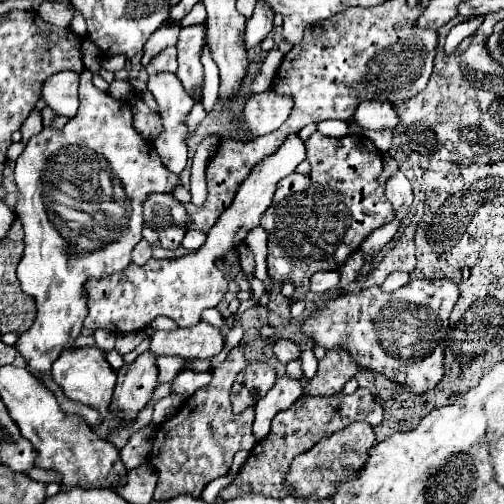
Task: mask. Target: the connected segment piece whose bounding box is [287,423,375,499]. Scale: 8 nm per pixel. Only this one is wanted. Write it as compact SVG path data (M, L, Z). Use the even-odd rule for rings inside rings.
M353 423L323 441L319 441L313 449L307 453L295 457L295 461L289 467L287 483L293 485L295 497L311 497L311 499L325 499L335 493L335 485L345 481L349 475L355 475L367 461L367 451L375 445L375 433L373 427L367 423Z

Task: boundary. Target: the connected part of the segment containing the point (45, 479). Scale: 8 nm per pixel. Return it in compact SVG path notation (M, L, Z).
M33 467L30 470L26 471L25 474L33 479L33 481L41 481L41 483L61 483L61 475L59 473L55 473L55 471L45 471L45 469L37 469L37 467Z

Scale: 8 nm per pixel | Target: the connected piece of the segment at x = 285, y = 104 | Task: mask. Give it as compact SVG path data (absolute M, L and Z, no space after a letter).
M267 89L263 93L255 93L245 103L245 125L253 135L265 135L275 131L285 123L291 113L291 97L283 97L283 93L275 93L275 89Z

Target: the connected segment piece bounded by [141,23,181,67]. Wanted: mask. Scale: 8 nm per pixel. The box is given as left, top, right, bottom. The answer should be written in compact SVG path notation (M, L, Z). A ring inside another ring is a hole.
M163 23L159 29L152 33L147 43L143 48L143 59L141 59L141 65L145 67L153 57L159 54L159 51L162 51L168 46L175 46L178 41L179 23Z

